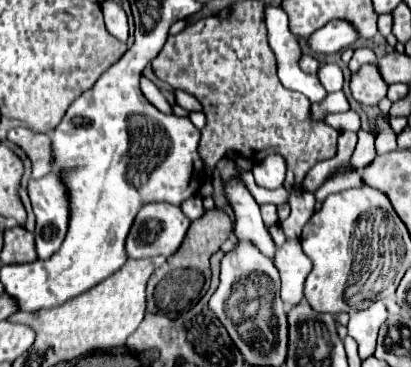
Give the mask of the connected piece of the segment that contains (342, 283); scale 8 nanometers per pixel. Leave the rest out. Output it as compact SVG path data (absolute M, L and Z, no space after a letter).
M372 187L362 189L350 189L336 195L328 195L322 209L316 211L310 221L304 225L300 241L304 253L312 261L312 271L304 283L304 297L310 303L312 309L318 313L350 313L350 305L346 301L346 285L350 277L350 265L352 265L352 229L356 227L356 221L360 215L368 213L368 209L378 207L380 203L388 203L386 195Z

